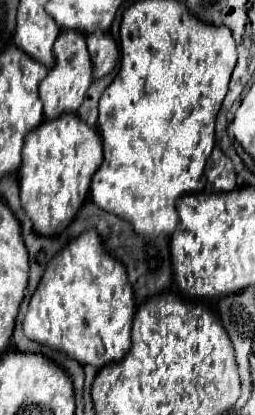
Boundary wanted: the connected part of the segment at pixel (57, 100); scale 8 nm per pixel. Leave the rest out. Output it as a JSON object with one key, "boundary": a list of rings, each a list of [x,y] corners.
{"boundary":[[[73,29],[61,31],[53,49],[55,49],[55,67],[47,73],[47,77],[41,81],[41,87],[39,87],[45,119],[55,119],[61,113],[75,113],[79,105],[83,103],[83,97],[93,81],[91,61],[89,61],[83,33],[73,31]]]}

